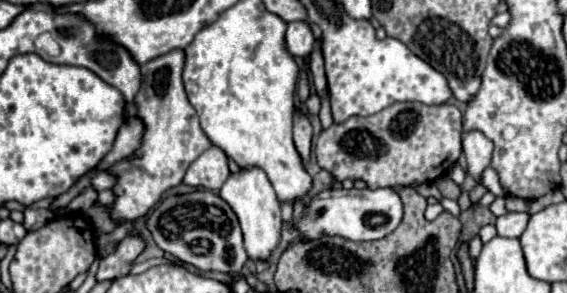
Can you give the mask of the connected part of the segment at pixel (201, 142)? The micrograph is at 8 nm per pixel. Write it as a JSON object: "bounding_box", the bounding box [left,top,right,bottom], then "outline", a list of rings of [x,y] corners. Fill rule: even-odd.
{"bounding_box":[110,50,212,222],"outline":[[[170,50],[152,62],[142,66],[142,88],[136,94],[138,116],[144,120],[144,142],[134,152],[132,162],[126,158],[116,162],[110,172],[118,176],[114,186],[116,202],[112,208],[112,218],[120,222],[134,222],[144,218],[158,202],[160,196],[182,182],[188,166],[212,146],[208,136],[198,124],[196,110],[186,98],[182,84],[184,70],[184,50]]]}

